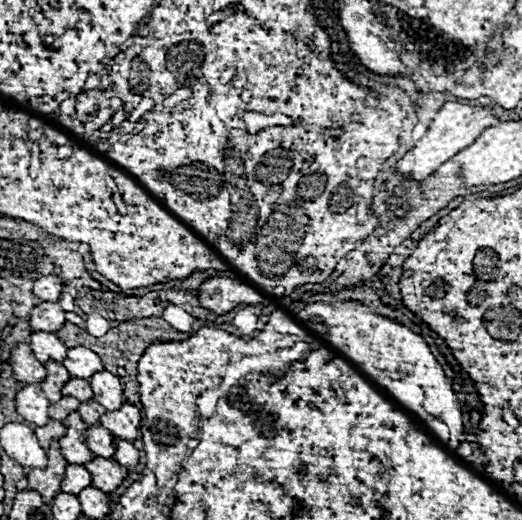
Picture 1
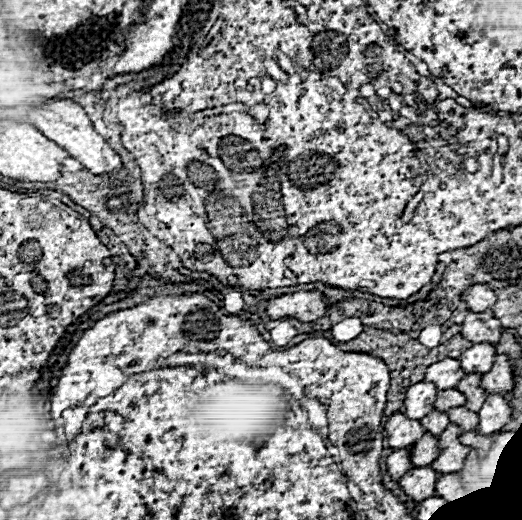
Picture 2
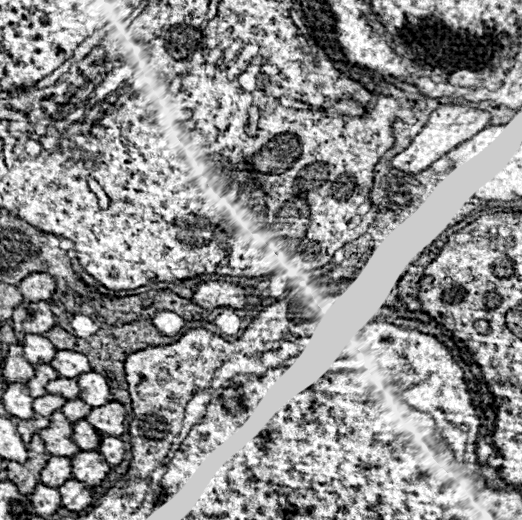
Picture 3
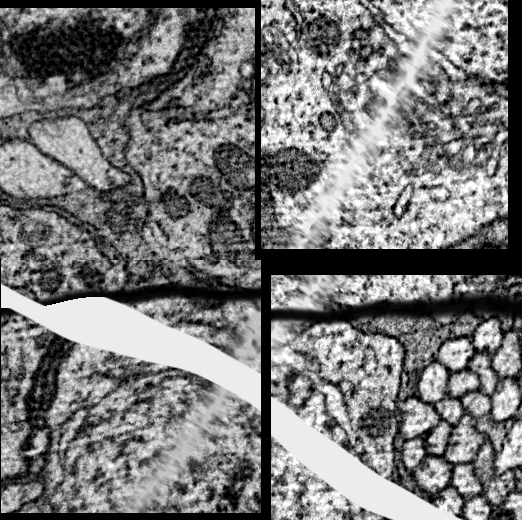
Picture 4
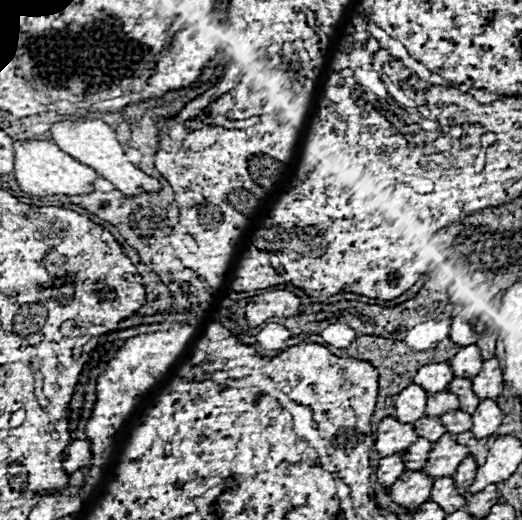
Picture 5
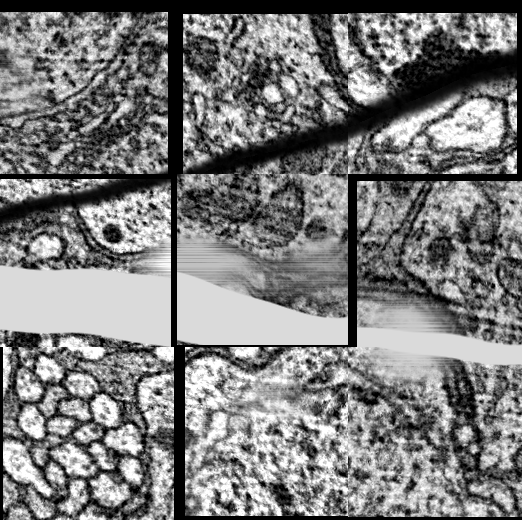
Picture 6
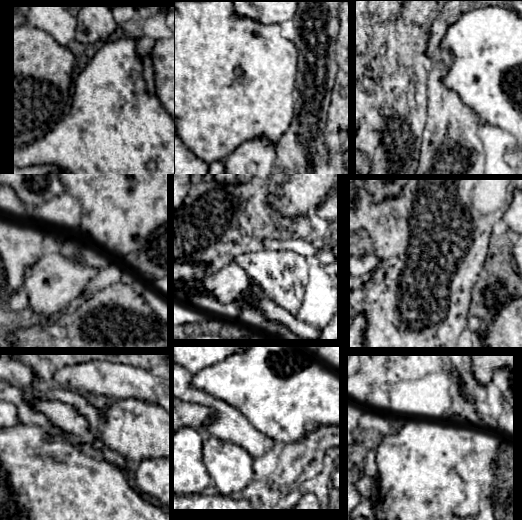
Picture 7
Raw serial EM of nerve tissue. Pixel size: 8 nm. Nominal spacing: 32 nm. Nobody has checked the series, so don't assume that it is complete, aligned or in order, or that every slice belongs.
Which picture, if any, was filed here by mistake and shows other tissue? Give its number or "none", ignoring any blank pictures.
7

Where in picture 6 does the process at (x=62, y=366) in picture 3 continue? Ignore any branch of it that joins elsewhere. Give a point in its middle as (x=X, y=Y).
(x=81, y=385)

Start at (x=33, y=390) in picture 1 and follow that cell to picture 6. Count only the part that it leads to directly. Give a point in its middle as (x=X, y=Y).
(x=31, y=422)

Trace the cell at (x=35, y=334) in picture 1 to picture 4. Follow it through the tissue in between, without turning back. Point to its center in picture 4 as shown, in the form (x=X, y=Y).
(x=488, y=338)

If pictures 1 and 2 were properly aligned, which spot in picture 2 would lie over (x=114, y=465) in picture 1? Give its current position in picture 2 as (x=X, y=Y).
(x=413, y=473)

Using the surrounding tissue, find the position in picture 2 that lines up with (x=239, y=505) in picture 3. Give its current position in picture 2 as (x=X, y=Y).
(x=282, y=507)

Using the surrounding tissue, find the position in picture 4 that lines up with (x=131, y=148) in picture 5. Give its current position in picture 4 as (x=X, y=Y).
(x=107, y=146)

